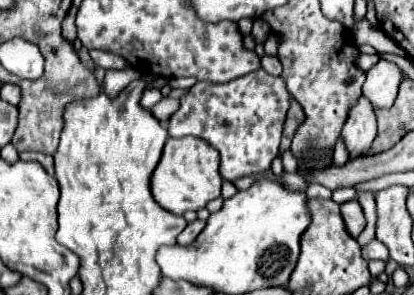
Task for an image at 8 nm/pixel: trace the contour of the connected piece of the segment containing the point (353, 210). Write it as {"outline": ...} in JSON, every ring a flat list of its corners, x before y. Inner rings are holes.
{"outline":[[356,199,346,201,346,203,340,205,340,211,342,211,342,219,346,223,348,233,356,239,362,233,362,229,366,227,366,219,364,219,364,213,362,213,360,203]]}

